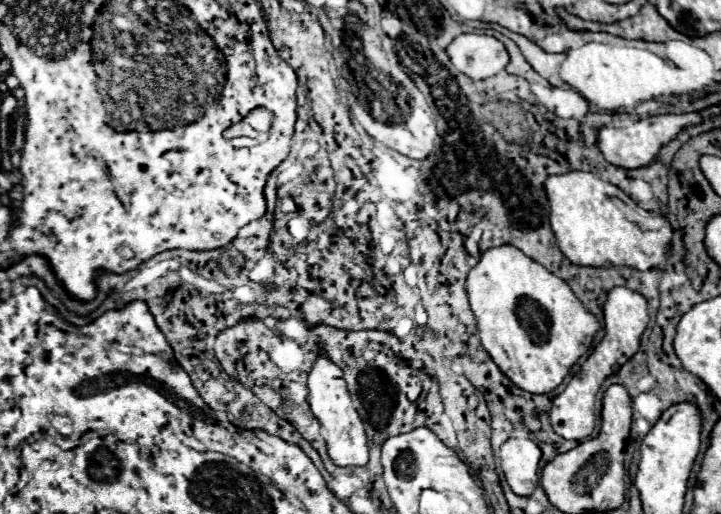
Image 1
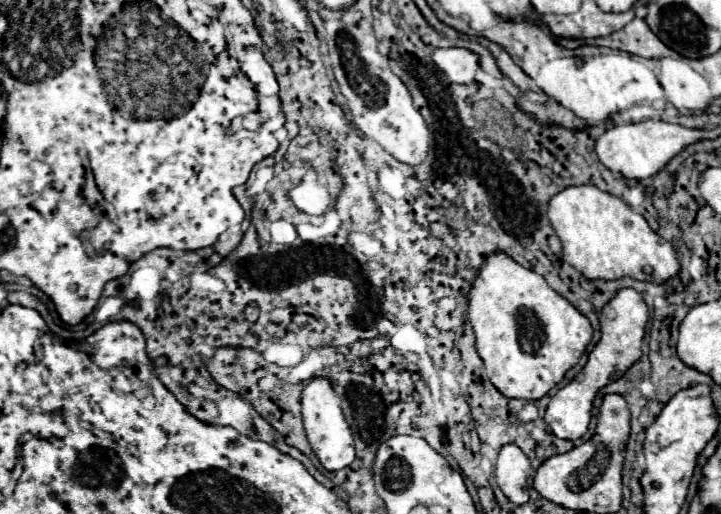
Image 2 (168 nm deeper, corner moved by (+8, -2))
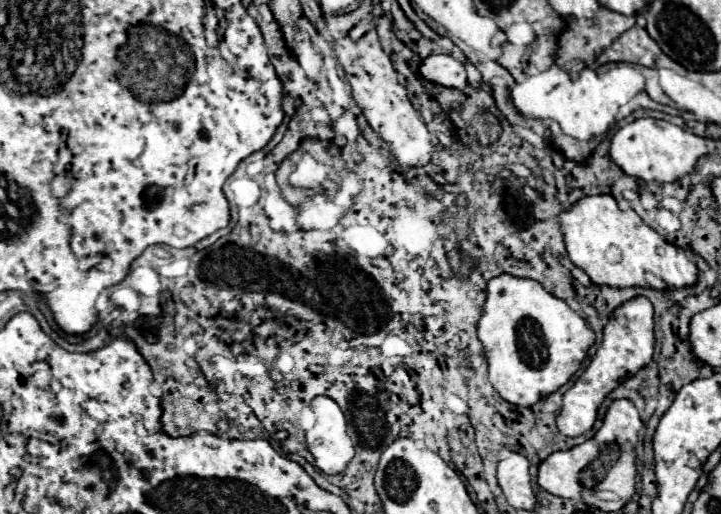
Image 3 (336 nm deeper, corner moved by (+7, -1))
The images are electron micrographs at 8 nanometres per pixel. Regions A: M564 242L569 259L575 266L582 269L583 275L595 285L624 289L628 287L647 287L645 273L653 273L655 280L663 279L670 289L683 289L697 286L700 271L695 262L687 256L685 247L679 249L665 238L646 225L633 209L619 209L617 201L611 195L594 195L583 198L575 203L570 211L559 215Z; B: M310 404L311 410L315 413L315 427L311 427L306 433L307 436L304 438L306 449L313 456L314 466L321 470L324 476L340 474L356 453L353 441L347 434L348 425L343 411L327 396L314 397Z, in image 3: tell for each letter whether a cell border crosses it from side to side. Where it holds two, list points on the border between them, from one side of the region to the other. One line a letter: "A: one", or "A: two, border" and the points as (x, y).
A: one
B: one

